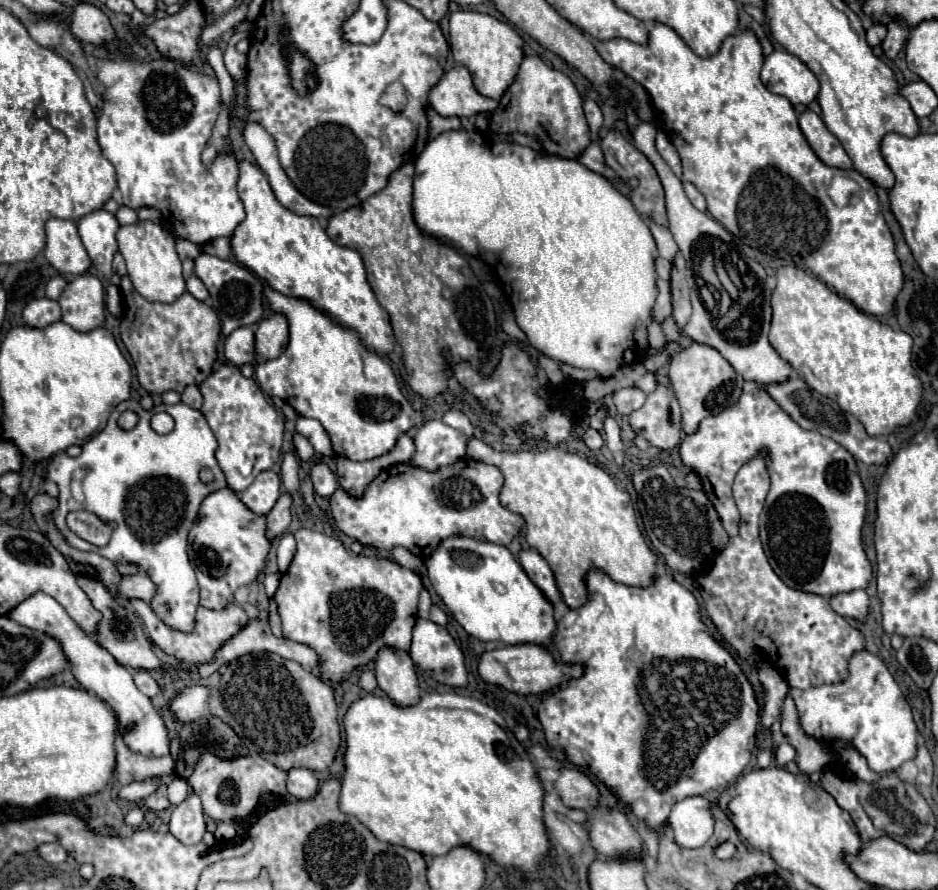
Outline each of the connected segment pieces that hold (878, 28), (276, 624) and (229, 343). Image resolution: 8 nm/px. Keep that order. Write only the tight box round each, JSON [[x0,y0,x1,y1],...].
[[866,23,888,47],[269,598,282,638],[224,327,256,365]]

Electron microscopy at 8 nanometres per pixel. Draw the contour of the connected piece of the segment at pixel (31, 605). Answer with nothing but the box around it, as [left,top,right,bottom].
[10,593,170,757]

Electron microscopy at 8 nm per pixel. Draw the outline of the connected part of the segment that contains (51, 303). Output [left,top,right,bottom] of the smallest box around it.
[24,297,60,327]

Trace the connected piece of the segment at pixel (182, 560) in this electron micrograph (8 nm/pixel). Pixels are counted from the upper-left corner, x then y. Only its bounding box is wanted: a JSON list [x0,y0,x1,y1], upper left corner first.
[48,399,226,631]

